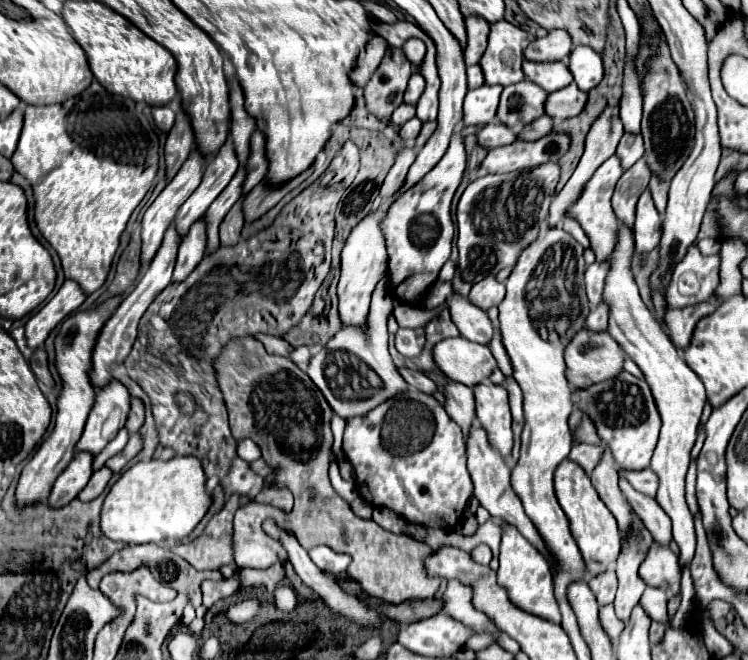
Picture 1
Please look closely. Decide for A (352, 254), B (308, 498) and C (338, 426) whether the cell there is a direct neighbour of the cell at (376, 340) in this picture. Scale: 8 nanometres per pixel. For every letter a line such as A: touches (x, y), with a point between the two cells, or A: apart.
A: touches (370, 303)
B: touches (319, 390)
C: touches (340, 416)

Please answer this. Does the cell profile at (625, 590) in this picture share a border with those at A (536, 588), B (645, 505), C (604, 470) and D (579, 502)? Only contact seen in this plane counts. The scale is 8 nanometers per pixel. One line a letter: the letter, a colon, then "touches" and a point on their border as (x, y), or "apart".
A: apart
B: touches (644, 524)
C: touches (630, 522)
D: touches (618, 550)

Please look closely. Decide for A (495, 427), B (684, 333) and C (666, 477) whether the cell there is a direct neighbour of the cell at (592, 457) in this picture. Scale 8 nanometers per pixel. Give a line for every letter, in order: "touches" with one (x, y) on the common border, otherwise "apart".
A: apart
B: apart
C: apart

